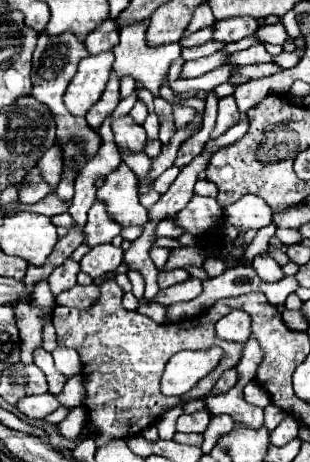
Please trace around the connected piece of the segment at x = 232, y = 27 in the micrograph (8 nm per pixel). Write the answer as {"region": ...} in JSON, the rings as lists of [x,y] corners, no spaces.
{"region":[[[237,16],[237,18],[227,18],[227,20],[219,20],[213,28],[213,40],[229,44],[229,42],[239,42],[245,36],[255,34],[255,30],[259,28],[257,20],[251,16]]]}

